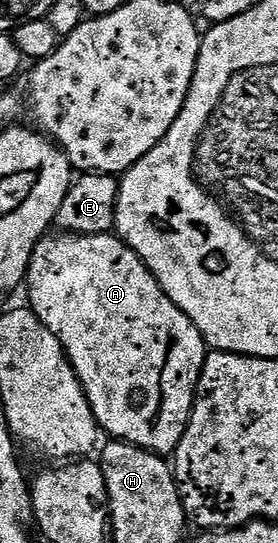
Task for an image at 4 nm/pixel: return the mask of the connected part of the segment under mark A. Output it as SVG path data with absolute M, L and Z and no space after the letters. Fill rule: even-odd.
M53 232L40 238L33 250L29 261L27 287L29 286L28 309L32 310L35 317L57 337L59 344L65 349L65 354L77 373L83 392L91 404L91 412L95 416L98 427L109 433L110 439L118 442L129 442L141 450L149 450L153 454L169 456L176 451L179 440L189 423L189 413L193 411L193 399L197 396L197 381L205 363L207 347L205 337L195 328L190 320L178 306L165 295L163 288L155 280L155 276L143 264L141 257L129 247L116 233L107 234L74 234L72 232Z

